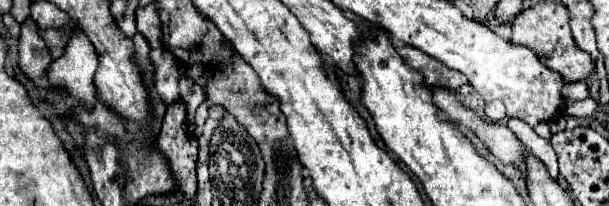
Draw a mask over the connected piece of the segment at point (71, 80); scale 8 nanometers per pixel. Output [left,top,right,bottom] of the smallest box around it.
[49,34,99,108]

